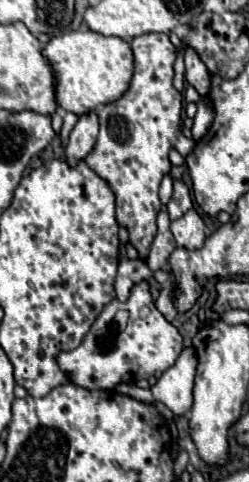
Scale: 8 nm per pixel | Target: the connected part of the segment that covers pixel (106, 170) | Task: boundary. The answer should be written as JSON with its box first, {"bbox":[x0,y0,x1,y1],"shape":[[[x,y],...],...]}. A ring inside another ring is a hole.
{"bbox":[84,33,194,259],"shape":[[[146,33],[130,41],[134,51],[134,75],[126,93],[96,109],[100,119],[100,135],[94,151],[84,159],[92,171],[106,179],[116,195],[116,219],[128,227],[130,243],[138,249],[138,257],[146,259],[148,247],[156,235],[156,215],[162,207],[158,187],[166,173],[170,173],[168,153],[176,147],[184,157],[192,151],[194,139],[186,139],[180,131],[182,93],[172,85],[172,65],[176,61],[176,47],[166,33]]]}

